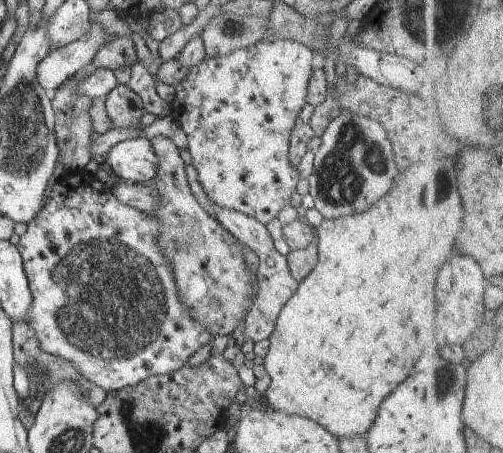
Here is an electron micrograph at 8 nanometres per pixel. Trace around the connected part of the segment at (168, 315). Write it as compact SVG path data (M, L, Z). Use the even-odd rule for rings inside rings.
M86 169L65 171L63 176L53 185L50 195L45 199L45 205L37 217L28 223L27 231L20 237L16 245L23 258L23 267L28 279L29 289L33 297L33 303L29 308L27 323L33 329L35 336L39 339L41 349L51 357L63 357L75 365L79 375L85 379L103 387L106 392L114 392L129 386L137 385L147 377L165 375L181 369L188 363L189 357L201 349L208 341L213 341L214 336L207 327L197 323L191 317L191 311L181 303L177 293L177 281L173 277L173 267L163 255L161 247L157 245L159 233L156 221L147 212L129 207L121 203L112 193L112 186L104 183Z

